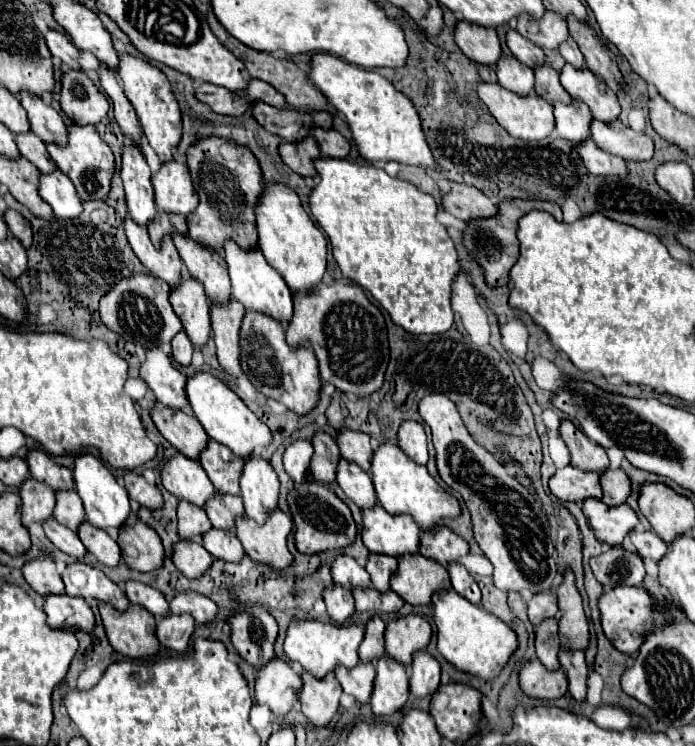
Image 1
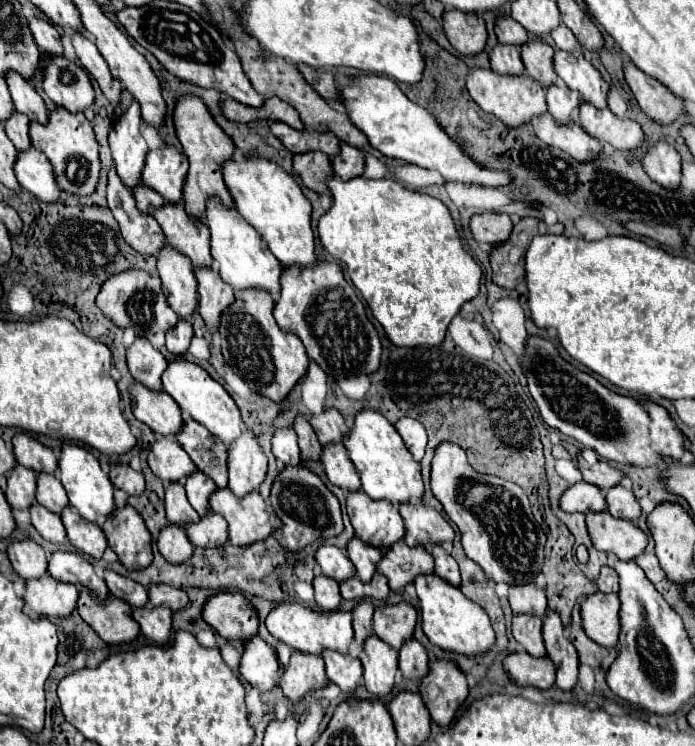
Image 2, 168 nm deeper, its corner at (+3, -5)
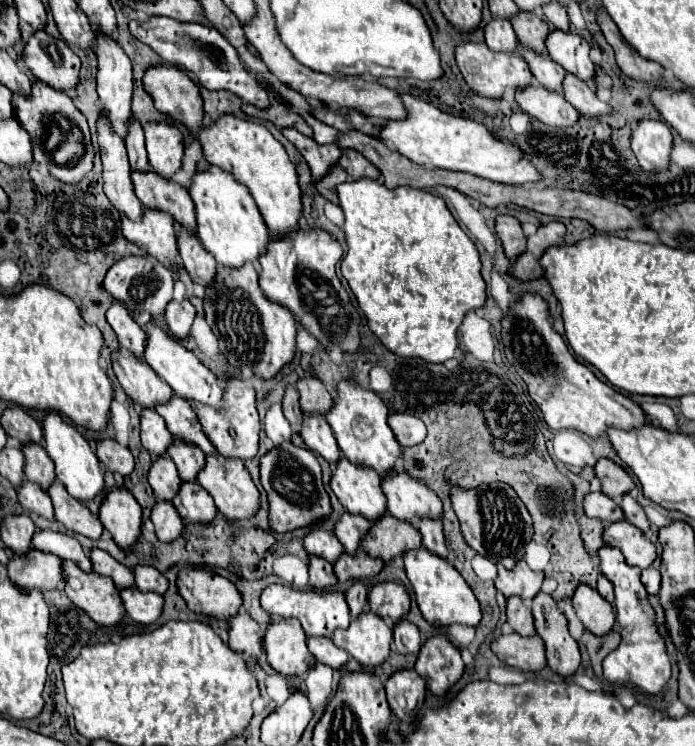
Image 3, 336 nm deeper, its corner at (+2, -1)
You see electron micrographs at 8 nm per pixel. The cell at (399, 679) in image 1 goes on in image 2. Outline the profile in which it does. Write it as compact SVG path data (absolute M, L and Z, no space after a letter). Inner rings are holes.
M375 634L365 638L363 656L361 656L363 680L373 696L383 696L393 688L397 658L399 658L397 650L381 642L381 638L377 638Z

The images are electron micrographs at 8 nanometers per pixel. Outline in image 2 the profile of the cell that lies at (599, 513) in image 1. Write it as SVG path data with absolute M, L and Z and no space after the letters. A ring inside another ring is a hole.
M609 512L587 514L587 528L593 540L593 546L601 552L613 552L619 560L635 560L647 548L645 532L621 518L613 518Z

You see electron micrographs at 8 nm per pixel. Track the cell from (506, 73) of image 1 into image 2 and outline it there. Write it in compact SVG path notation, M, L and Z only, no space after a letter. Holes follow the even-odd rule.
M497 44L489 52L489 62L491 62L491 68L499 74L523 74L525 72L517 46Z

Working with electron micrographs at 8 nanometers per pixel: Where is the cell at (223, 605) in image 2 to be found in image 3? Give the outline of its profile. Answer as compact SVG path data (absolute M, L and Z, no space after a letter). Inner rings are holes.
M184 568L178 574L178 590L188 608L210 618L230 620L242 608L242 594L238 588L204 568Z

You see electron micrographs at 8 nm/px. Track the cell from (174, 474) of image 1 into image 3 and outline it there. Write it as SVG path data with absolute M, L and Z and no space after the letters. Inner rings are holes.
M142 410L142 446L154 456L166 456L168 448L172 446L174 438L170 438L170 432L166 430L166 422L162 422L162 416L156 410Z

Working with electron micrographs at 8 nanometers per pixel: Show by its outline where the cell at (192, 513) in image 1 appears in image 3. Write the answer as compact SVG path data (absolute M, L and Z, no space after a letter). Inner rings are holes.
M168 456L154 458L154 464L148 472L148 482L150 482L156 498L160 498L164 502L172 502L172 498L180 492L180 486L182 486L176 466Z

